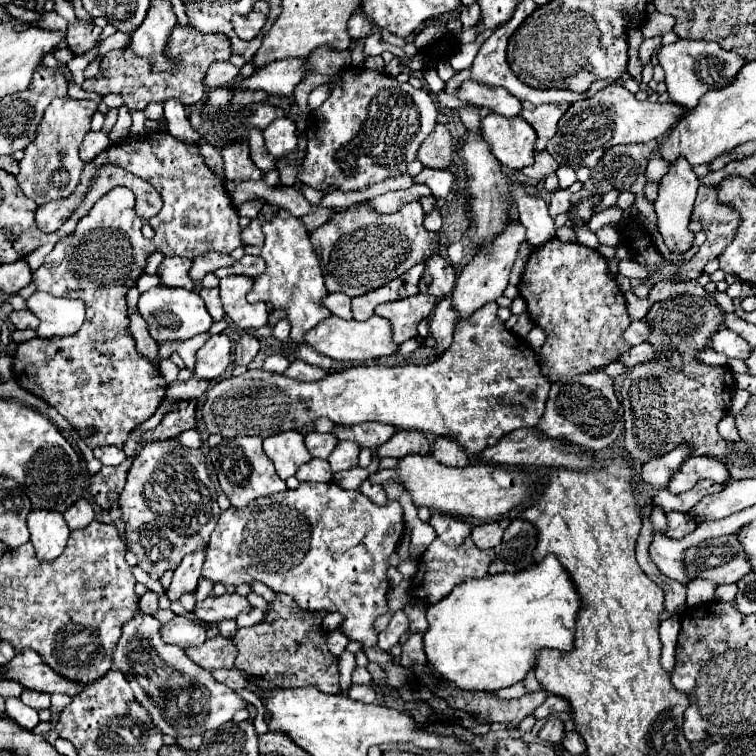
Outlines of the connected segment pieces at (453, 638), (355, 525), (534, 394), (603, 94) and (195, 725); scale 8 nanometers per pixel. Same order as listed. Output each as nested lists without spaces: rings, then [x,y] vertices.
[[[554,555],[520,573],[466,579],[450,595],[428,605],[424,653],[428,665],[466,691],[496,691],[526,677],[538,647],[572,649],[580,597]]]
[[[328,481],[328,483],[300,483],[298,489],[294,491],[284,491],[284,493],[278,493],[274,497],[262,497],[262,499],[254,499],[250,501],[250,505],[246,505],[246,509],[226,509],[220,513],[220,519],[216,523],[216,529],[212,531],[210,535],[210,543],[208,543],[208,551],[206,551],[206,561],[204,561],[204,567],[202,567],[202,577],[212,581],[214,585],[216,583],[222,583],[224,587],[228,585],[252,585],[256,581],[264,583],[266,587],[270,587],[274,593],[290,593],[292,599],[296,601],[298,607],[306,609],[306,611],[338,611],[340,615],[344,615],[344,621],[340,623],[338,631],[342,631],[350,641],[358,641],[362,643],[362,651],[370,649],[370,647],[376,647],[376,641],[378,641],[378,631],[374,629],[374,621],[382,615],[386,615],[390,609],[388,609],[388,603],[386,603],[386,591],[390,589],[390,583],[386,579],[386,569],[388,569],[388,559],[390,555],[396,551],[396,545],[400,541],[404,533],[404,519],[402,519],[402,507],[398,501],[388,501],[388,505],[374,505],[368,497],[364,497],[360,491],[346,491],[346,489],[340,489],[336,483]]]
[[[492,301],[474,311],[466,321],[460,321],[454,329],[454,341],[450,349],[428,365],[404,365],[404,367],[350,367],[338,373],[330,373],[320,381],[296,381],[282,373],[270,373],[264,369],[248,369],[238,377],[218,379],[206,391],[196,405],[198,431],[202,435],[218,433],[224,439],[258,435],[262,439],[290,429],[304,429],[326,417],[336,425],[358,425],[364,421],[380,421],[398,429],[412,429],[426,435],[440,435],[456,441],[466,453],[478,455],[482,449],[494,445],[502,435],[520,429],[536,427],[548,399],[550,383],[536,365],[536,357],[530,345],[506,329],[504,321],[496,315],[498,305]]]
[[[612,83],[598,91],[590,99],[582,99],[570,105],[570,109],[558,121],[558,131],[550,139],[546,151],[560,163],[578,169],[580,165],[594,167],[602,157],[602,151],[610,149],[612,145],[628,145],[628,143],[648,143],[652,139],[662,137],[684,113],[680,105],[670,101],[666,103],[650,103],[638,101],[634,93],[624,89],[618,83]]]
[[[138,613],[132,617],[122,627],[122,637],[116,643],[114,667],[128,677],[136,701],[148,709],[152,721],[166,735],[182,737],[206,733],[208,729],[218,729],[238,711],[250,707],[250,703],[244,701],[234,689],[218,683],[210,671],[204,671],[194,661],[190,661],[184,649],[162,643],[158,629],[160,623],[152,615]]]

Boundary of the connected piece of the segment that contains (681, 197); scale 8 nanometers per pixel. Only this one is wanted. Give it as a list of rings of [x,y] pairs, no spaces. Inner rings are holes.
[[[678,157],[670,165],[668,173],[660,179],[658,199],[654,201],[654,209],[656,209],[656,215],[658,215],[658,231],[664,237],[664,243],[668,245],[668,249],[674,251],[674,253],[684,253],[692,243],[694,235],[688,231],[688,223],[690,223],[690,213],[692,213],[692,205],[694,205],[694,199],[696,199],[698,185],[700,185],[698,175],[694,173],[692,165],[684,157]]]

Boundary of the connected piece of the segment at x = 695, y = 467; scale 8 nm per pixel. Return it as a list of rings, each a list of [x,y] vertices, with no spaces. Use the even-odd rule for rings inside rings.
[[[690,457],[690,461],[682,465],[682,469],[674,475],[674,479],[670,479],[668,489],[672,493],[682,493],[702,479],[712,479],[714,483],[722,485],[722,483],[728,483],[732,475],[726,469],[726,465],[714,457]]]

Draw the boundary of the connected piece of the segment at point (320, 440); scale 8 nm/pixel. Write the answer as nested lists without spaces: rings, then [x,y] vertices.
[[[310,431],[310,433],[306,435],[306,449],[310,451],[312,457],[328,459],[328,455],[334,451],[336,445],[338,445],[338,439],[336,439],[332,433],[322,435],[322,433]]]

